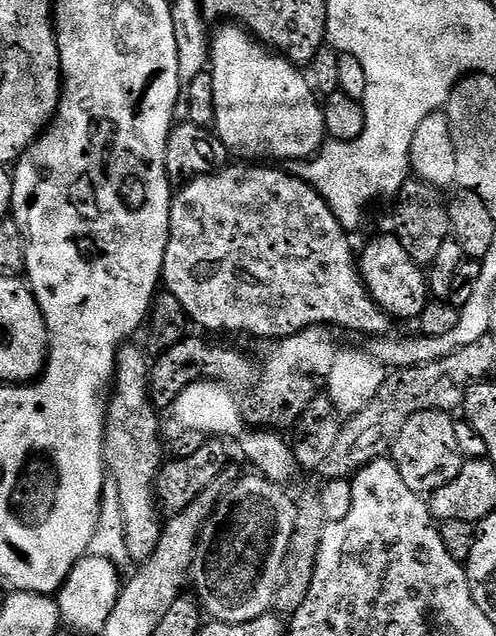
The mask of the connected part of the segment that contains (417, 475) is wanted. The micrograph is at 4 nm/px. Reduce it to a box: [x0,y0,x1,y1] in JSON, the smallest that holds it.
[390,411,466,497]

